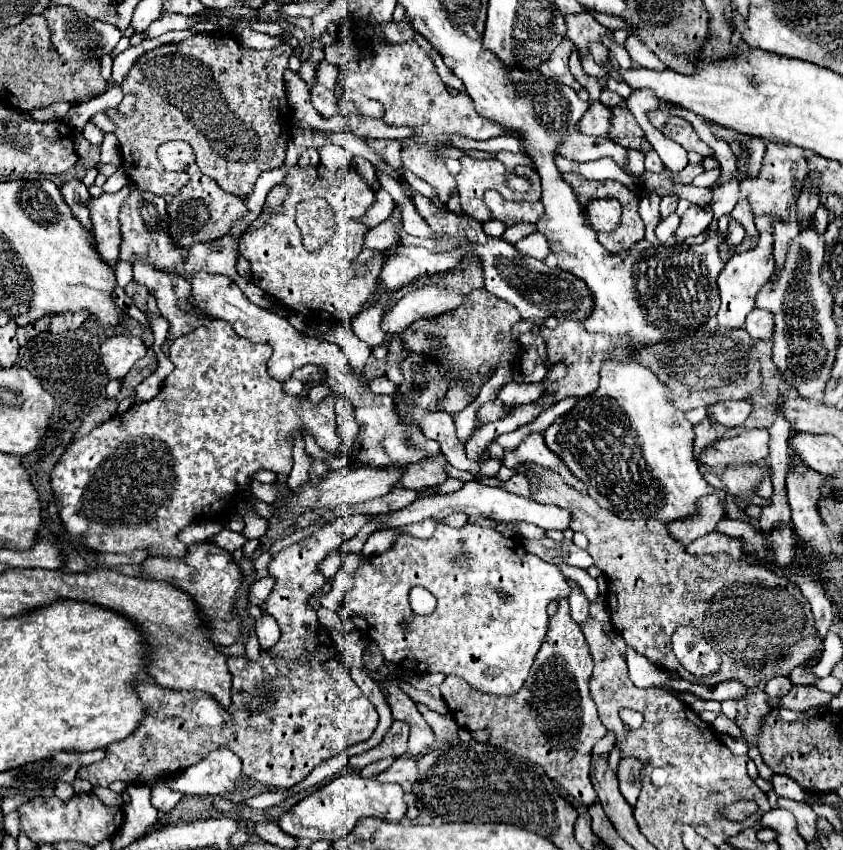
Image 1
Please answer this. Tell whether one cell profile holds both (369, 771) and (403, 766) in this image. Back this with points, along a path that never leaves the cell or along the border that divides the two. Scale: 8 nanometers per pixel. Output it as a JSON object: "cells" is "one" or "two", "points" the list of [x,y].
{"cells":"two","points":[[377,778],[377,776],[380,775],[380,773],[387,771],[392,766],[392,763],[396,761],[397,756]]}

